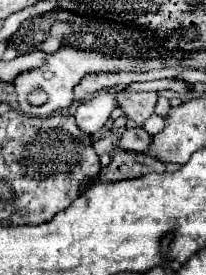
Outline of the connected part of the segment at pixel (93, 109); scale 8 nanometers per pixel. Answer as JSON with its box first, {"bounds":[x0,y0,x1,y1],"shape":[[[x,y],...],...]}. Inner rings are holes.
{"bounds":[75,91,115,135],"shape":[[[113,91],[95,93],[93,97],[79,103],[79,107],[75,111],[75,119],[77,119],[79,129],[85,135],[95,135],[107,123],[113,109],[115,109]]]}

